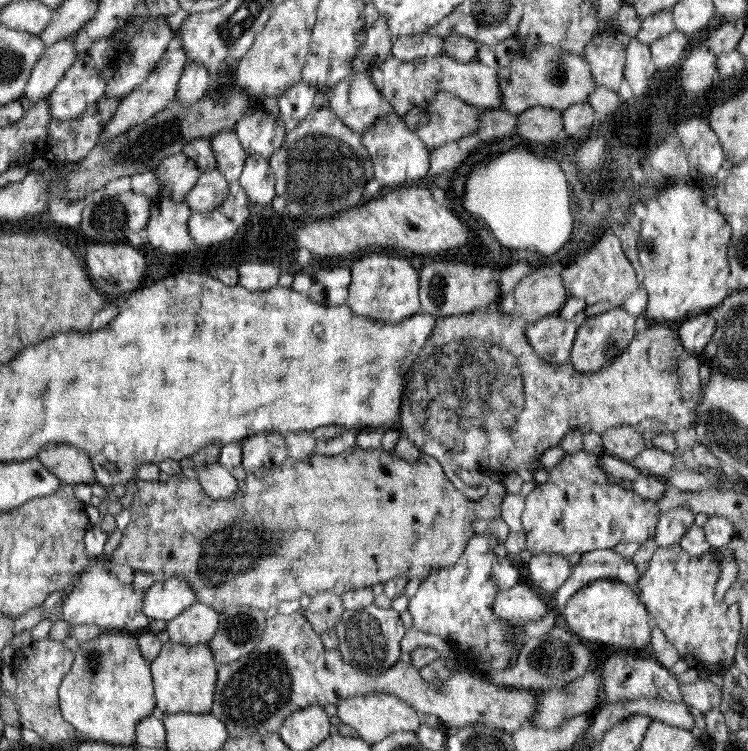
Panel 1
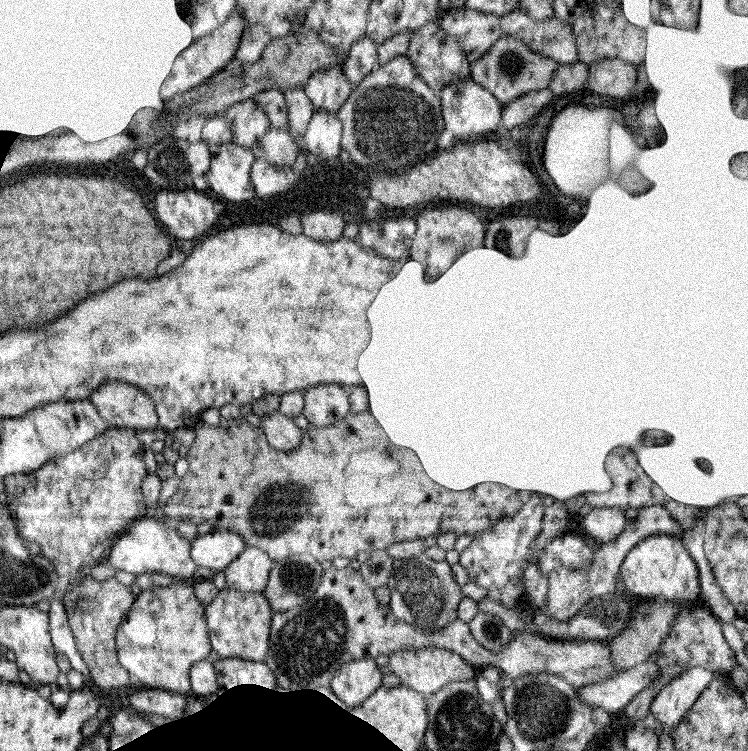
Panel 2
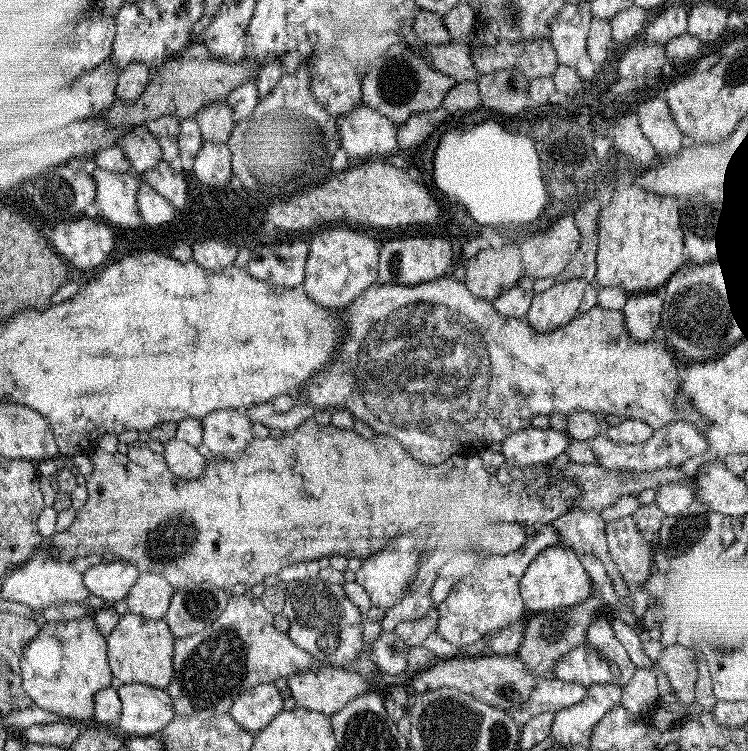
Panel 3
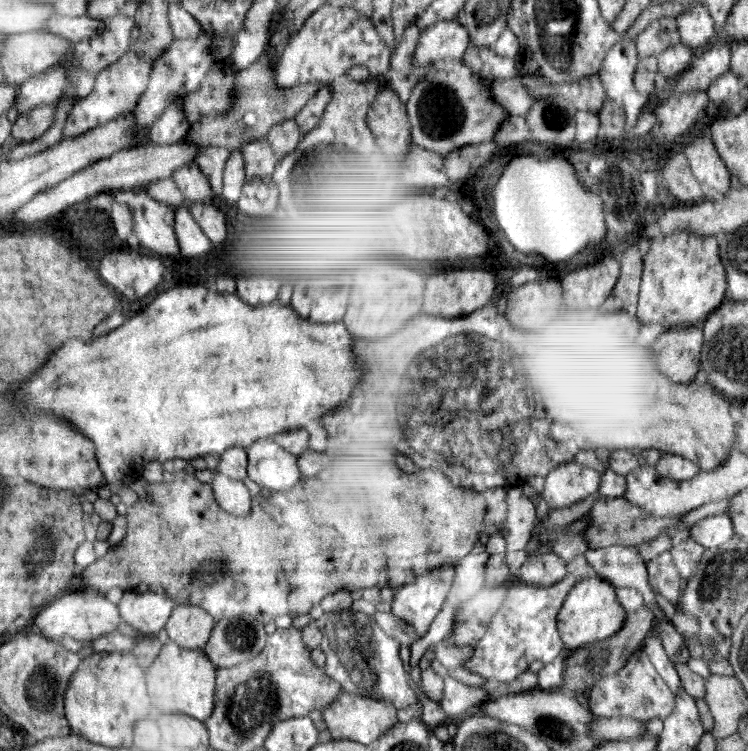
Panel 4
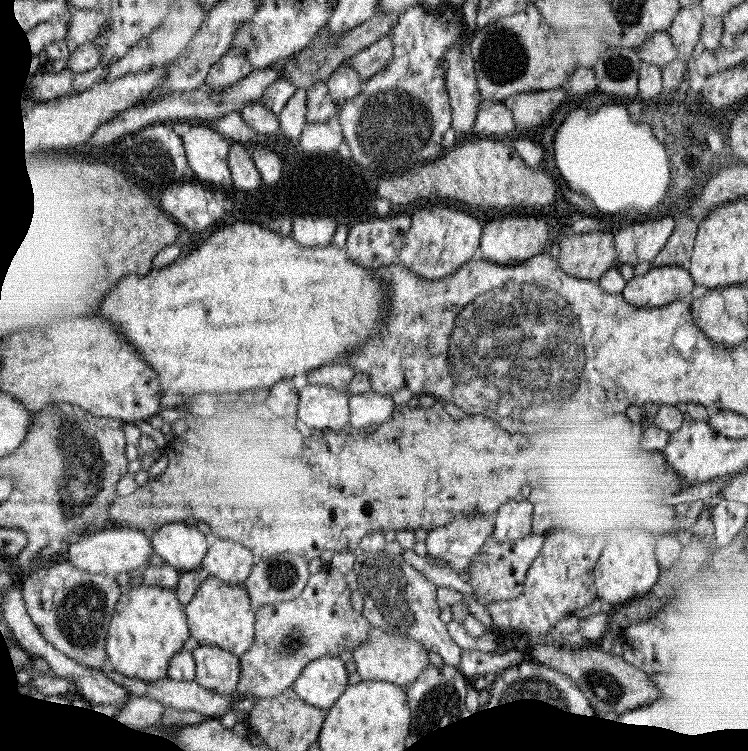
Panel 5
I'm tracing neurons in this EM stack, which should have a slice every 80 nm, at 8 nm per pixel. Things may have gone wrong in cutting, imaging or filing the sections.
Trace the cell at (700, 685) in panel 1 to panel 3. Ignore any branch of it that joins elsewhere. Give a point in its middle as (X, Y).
(681, 664)

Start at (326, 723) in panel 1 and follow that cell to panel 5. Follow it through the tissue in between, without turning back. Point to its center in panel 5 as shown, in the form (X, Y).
(321, 684)

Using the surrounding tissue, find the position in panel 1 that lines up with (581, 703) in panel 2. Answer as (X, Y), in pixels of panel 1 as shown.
(526, 750)

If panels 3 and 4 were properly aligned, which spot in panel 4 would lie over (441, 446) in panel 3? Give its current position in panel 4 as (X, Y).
(483, 477)

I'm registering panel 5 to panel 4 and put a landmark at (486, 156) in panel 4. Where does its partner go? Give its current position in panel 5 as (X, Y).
(548, 103)

